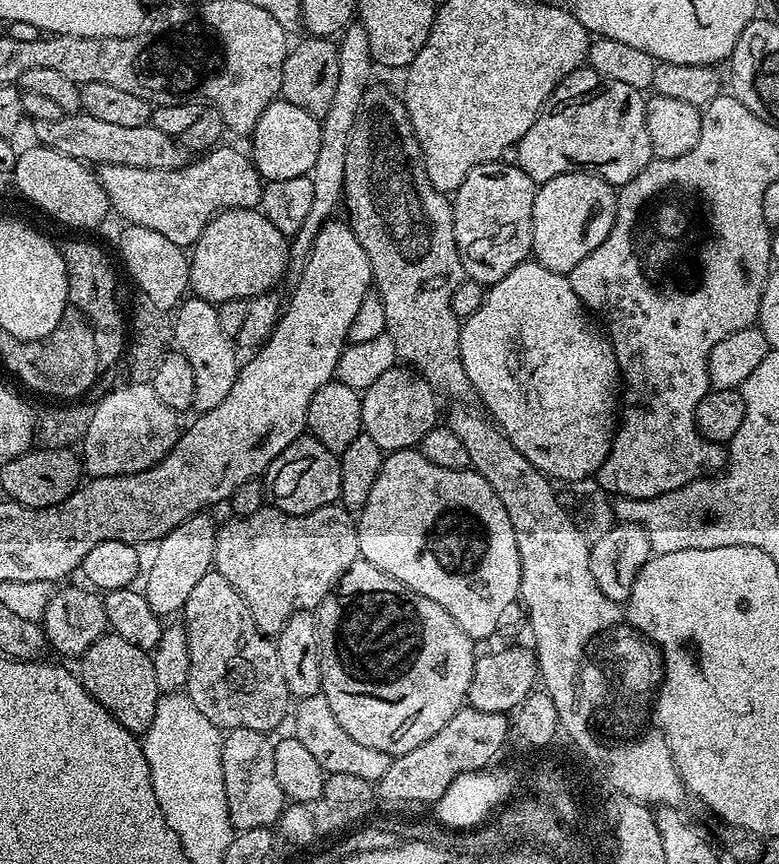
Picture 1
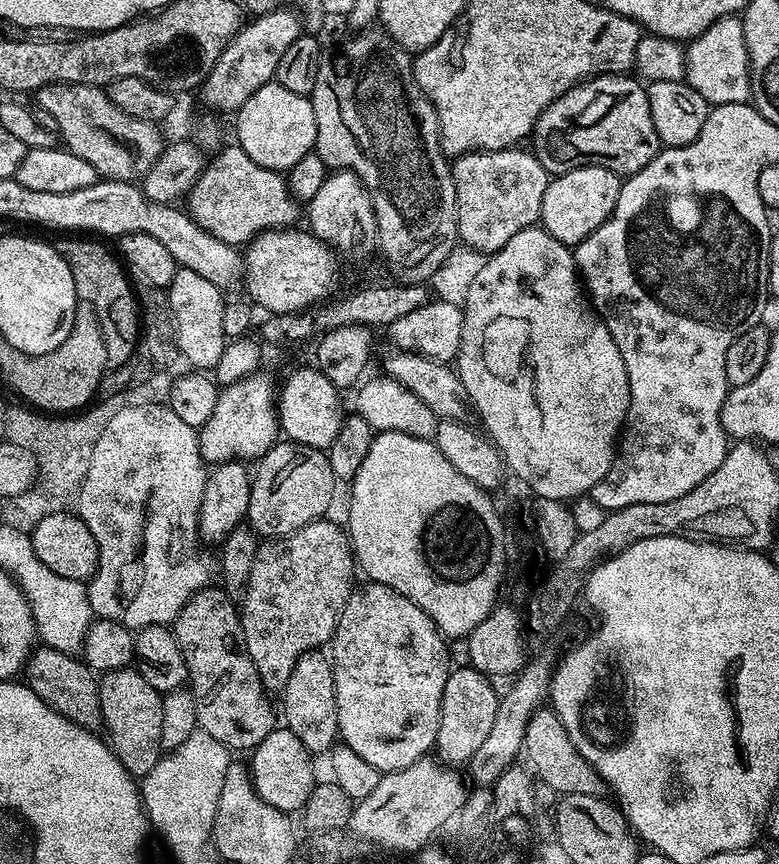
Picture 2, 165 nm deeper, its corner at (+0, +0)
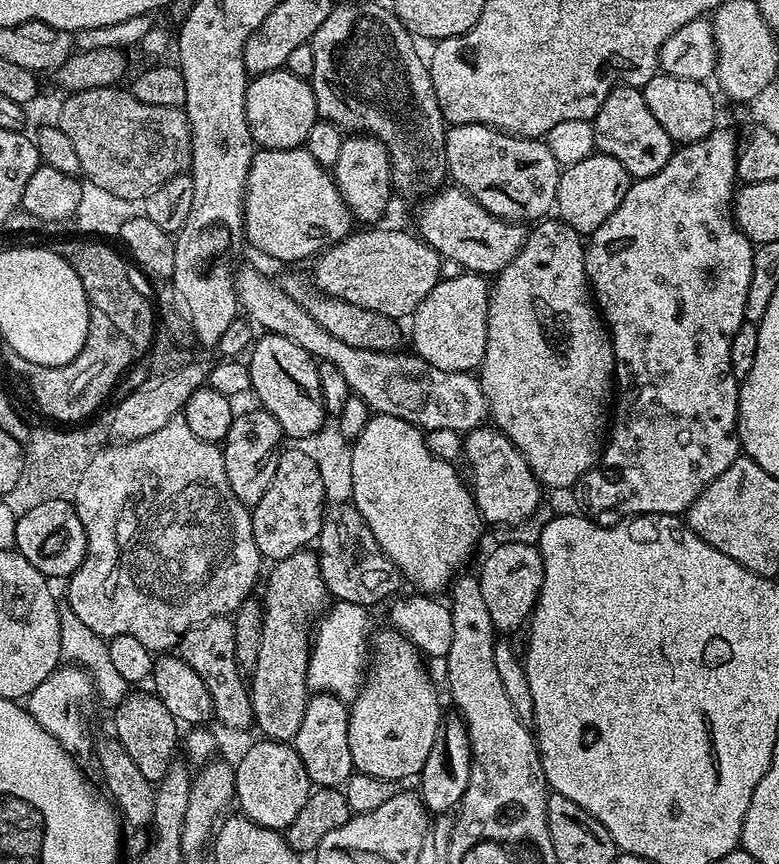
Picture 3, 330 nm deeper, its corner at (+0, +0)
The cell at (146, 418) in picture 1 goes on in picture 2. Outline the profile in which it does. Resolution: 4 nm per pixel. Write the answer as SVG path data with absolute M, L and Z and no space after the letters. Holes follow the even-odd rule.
M163 403L126 404L118 410L118 414L114 414L114 418L110 418L110 422L106 422L106 430L102 430L102 438L98 438L94 454L90 454L90 466L80 487L78 501L78 515L86 522L90 534L94 534L94 542L98 542L98 566L91 580L87 581L90 606L97 617L124 624L129 630L139 630L150 624L171 625L190 597L209 583L208 568L204 565L199 550L196 549L205 479L206 462L200 453L200 437L197 429L186 426L186 422L182 422L182 418L178 418L178 414L174 414L174 410L170 410Z

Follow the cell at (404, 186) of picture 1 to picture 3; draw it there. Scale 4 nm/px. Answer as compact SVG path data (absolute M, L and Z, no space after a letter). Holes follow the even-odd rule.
M348 4L345 8L337 6L333 8L326 18L326 22L322 22L322 26L318 26L318 30L312 35L310 43L314 50L314 74L310 77L310 83L314 90L314 98L316 99L317 117L321 120L331 120L332 123L339 126L345 133L367 134L380 141L384 145L385 150L388 151L388 157L392 163L392 179L397 189L412 188L415 184L443 185L446 180L446 165L444 162L446 121L442 110L438 106L438 98L434 94L434 86L428 73L425 57L420 57L420 52L416 49L417 41L412 33L402 26L402 22L394 15L391 7L384 5L383 8L380 4Z

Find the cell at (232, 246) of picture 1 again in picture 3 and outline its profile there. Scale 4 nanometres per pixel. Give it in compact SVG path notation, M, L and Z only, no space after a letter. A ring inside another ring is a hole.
M368 226L360 230L364 232L353 230L346 239L325 248L311 265L311 279L325 296L334 296L400 322L403 316L411 317L422 298L442 278L442 257L419 235L384 227Z

